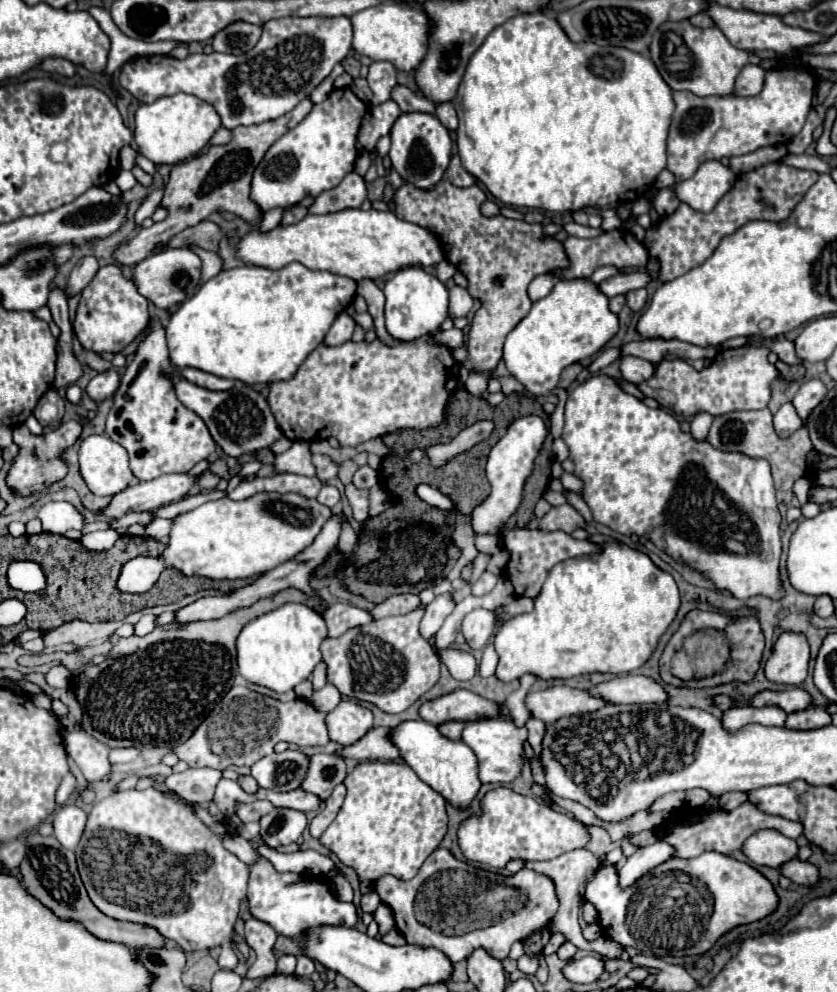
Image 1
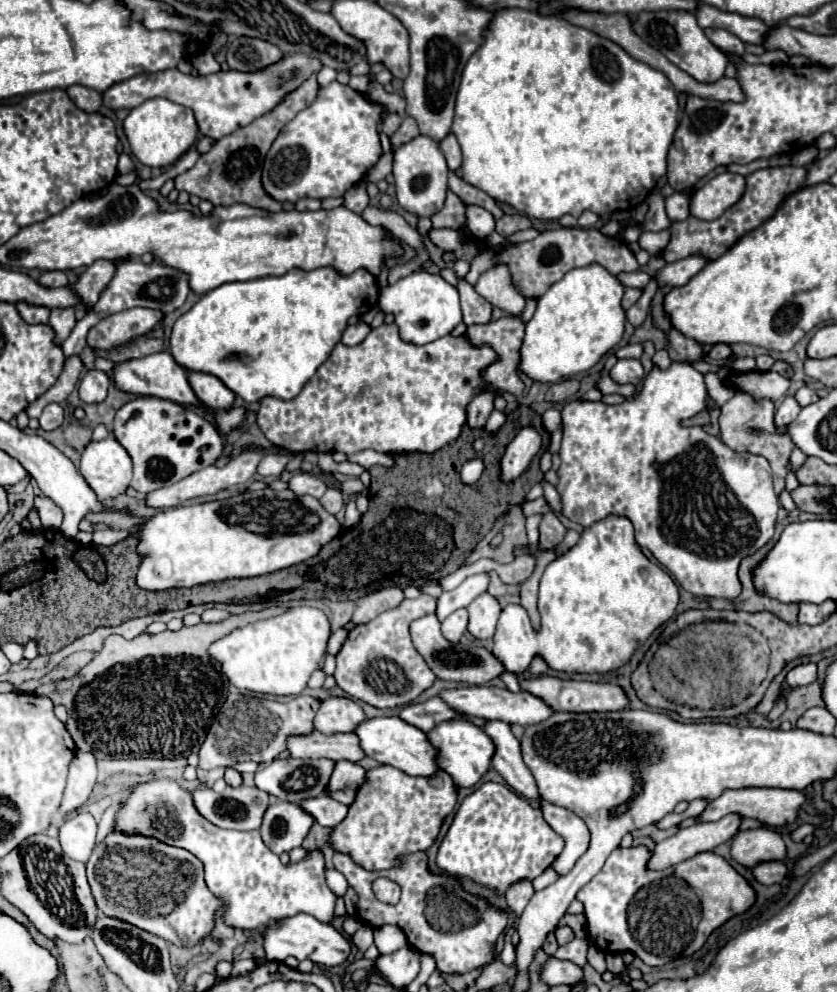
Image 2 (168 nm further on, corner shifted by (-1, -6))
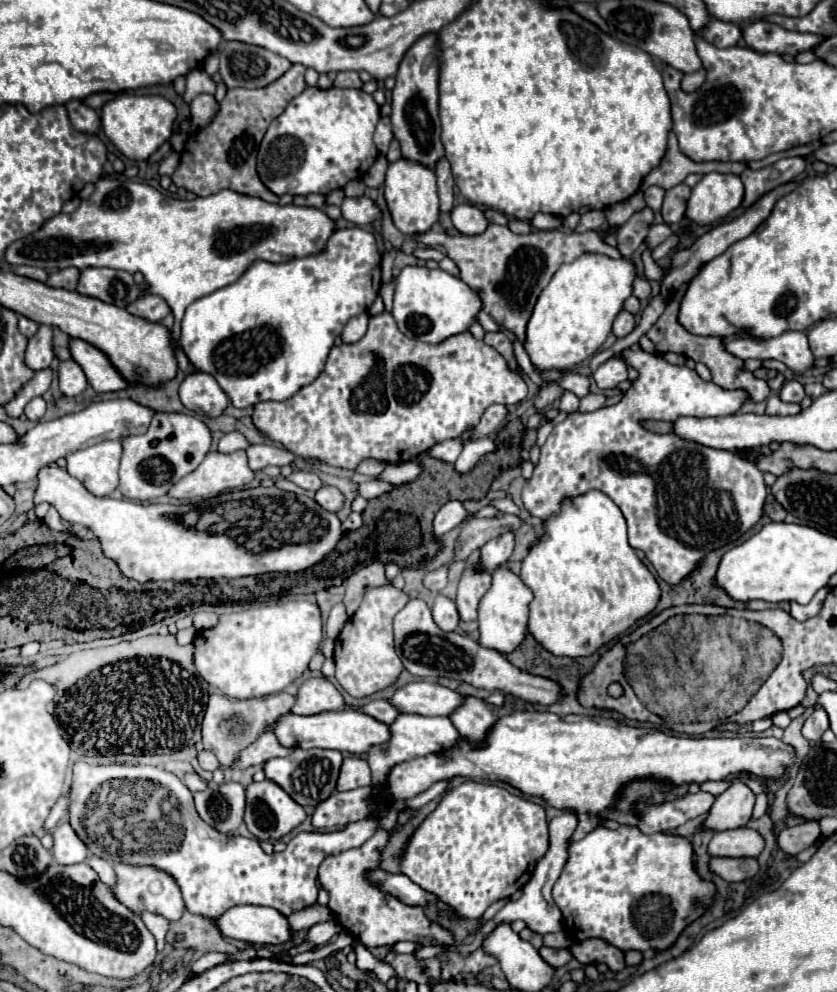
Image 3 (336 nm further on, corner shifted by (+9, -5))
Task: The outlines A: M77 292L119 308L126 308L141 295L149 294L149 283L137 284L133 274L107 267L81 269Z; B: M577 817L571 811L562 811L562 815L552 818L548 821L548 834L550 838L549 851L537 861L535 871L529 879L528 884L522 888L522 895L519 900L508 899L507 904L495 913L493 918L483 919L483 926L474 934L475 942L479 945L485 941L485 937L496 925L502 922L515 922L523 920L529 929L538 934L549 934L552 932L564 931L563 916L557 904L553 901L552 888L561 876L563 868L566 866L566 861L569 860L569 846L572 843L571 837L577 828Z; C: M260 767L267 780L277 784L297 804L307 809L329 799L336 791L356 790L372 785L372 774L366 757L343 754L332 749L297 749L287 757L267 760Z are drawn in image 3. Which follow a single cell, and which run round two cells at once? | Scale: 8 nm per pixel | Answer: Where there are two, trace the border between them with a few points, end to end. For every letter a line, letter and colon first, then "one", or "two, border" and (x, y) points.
A: one
B: one
C: two, border (345, 754), (339, 766), (335, 783), (336, 790)

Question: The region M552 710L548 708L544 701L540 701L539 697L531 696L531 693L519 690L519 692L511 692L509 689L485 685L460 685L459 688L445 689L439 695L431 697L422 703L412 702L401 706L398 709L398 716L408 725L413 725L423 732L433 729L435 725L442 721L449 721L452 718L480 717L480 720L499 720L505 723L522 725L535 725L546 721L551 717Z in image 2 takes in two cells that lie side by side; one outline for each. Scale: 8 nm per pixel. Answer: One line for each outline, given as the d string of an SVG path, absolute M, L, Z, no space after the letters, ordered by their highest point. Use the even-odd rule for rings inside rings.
M460 685L459 688L445 689L437 697L444 701L444 704L451 708L452 712L459 713L459 716L480 717L480 720L499 720L505 723L522 725L535 725L546 721L551 717L552 710L548 708L539 697L531 696L531 693L519 690L511 692L509 689L485 685Z
M434 696L422 703L412 702L398 709L398 716L408 725L413 725L423 732L433 729L442 721L460 718L459 713L452 712L440 697Z

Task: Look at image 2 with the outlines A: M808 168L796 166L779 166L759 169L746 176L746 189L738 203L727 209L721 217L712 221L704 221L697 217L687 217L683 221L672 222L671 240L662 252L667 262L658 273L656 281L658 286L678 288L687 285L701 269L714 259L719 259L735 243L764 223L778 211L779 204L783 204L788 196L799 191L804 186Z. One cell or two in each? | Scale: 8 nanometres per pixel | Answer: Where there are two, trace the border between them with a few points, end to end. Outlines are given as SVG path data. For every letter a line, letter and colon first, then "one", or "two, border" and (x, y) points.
A: two, border (710, 260), (698, 252), (693, 252), (667, 264)

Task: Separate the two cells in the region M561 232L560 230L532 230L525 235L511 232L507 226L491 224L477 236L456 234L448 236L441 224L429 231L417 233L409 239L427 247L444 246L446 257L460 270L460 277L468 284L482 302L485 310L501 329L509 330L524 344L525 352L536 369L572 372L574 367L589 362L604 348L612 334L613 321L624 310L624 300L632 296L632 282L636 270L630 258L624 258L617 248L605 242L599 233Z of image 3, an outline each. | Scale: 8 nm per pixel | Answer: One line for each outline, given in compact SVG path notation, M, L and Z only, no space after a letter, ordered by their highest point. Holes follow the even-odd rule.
M489 223L485 232L477 236L464 236L460 233L448 236L441 224L436 224L429 231L417 233L409 239L421 242L427 247L444 246L446 257L453 260L460 270L461 280L480 297L482 310L485 310L501 329L509 330L524 343L527 322L538 296L561 265L574 262L579 256L587 253L602 254L613 259L623 258L621 252L607 244L597 231L590 231L532 230L521 235L511 232L506 225Z
M582 254L574 260L561 265L547 287L538 296L531 317L525 329L524 347L530 361L541 371L560 370L572 372L574 367L589 362L598 351L604 348L608 336L612 334L613 321L624 310L624 300L632 296L632 282L636 270L630 258L613 259L602 254Z

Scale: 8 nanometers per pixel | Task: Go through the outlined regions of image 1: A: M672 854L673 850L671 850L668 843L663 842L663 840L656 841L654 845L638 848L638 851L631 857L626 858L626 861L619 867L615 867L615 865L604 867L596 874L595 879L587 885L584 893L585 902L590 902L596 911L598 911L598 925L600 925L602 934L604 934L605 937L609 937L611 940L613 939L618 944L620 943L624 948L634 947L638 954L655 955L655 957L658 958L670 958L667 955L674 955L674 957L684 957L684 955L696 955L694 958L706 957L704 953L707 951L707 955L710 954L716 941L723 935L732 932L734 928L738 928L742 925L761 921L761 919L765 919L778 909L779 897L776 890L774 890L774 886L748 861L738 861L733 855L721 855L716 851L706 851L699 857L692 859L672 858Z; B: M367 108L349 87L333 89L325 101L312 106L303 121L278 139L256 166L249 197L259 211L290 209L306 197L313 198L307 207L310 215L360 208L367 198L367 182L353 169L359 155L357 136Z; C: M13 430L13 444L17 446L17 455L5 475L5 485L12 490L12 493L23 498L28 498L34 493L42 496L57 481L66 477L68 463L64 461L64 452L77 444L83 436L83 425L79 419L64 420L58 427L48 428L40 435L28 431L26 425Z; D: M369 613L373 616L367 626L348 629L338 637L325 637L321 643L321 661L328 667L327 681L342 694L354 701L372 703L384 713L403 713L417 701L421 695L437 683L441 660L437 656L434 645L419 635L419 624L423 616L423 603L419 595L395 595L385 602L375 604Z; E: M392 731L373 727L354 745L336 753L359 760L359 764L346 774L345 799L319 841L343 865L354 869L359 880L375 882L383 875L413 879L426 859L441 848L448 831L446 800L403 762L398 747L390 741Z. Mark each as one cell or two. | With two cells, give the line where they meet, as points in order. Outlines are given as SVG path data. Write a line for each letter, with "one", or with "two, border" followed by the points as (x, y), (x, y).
A: two, border (671, 858), (651, 868), (631, 886), (625, 888), (617, 882), (617, 867)
B: two, border (352, 170), (334, 186), (322, 190), (313, 198)
C: one
D: two, border (422, 608), (418, 607), (404, 614), (388, 615), (373, 620)
E: two, border (359, 762), (363, 760), (393, 760), (402, 762)

